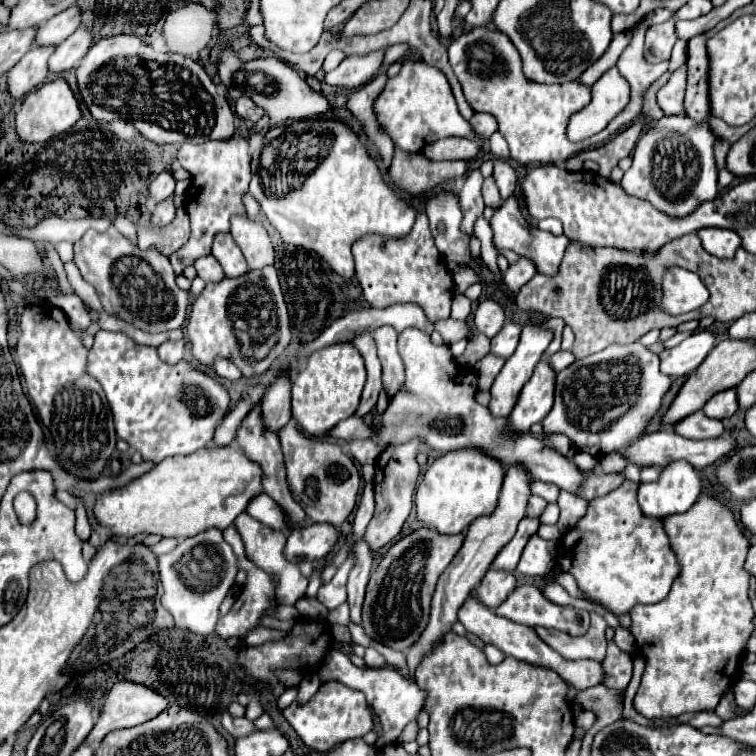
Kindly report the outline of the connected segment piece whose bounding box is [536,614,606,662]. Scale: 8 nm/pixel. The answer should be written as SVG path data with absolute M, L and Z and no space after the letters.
M592 614L592 626L584 636L570 636L560 630L536 628L538 636L552 646L566 660L596 660L602 662L606 656L606 620L598 614Z

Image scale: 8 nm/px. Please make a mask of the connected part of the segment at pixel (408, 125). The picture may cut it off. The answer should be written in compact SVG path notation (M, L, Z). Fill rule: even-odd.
M408 60L402 64L402 70L386 82L384 92L376 98L374 110L382 126L392 136L392 142L406 152L420 152L426 144L446 136L476 138L470 124L456 108L456 100L446 76L422 60Z

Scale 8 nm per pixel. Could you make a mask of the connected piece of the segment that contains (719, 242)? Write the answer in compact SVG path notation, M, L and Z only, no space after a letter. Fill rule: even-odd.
M702 228L698 238L702 240L702 248L716 258L732 258L740 246L740 236L726 228Z

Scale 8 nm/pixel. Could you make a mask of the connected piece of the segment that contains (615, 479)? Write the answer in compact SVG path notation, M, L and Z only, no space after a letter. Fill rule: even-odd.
M602 472L588 474L584 484L582 484L580 496L586 498L586 500L592 500L596 496L608 494L610 490L616 490L622 482L624 482L624 474L622 472L616 472L616 474L602 474Z

